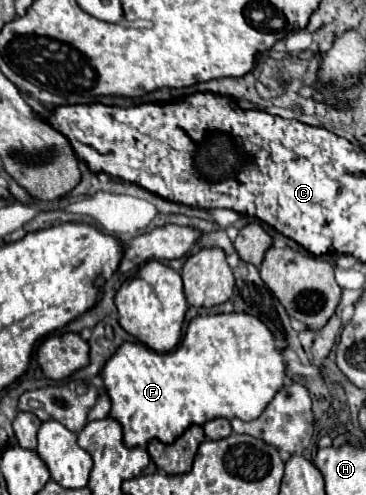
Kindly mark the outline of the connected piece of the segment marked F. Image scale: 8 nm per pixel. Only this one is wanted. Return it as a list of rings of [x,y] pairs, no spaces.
[[[220,313],[194,317],[188,323],[182,345],[168,353],[156,353],[142,343],[122,343],[106,363],[102,377],[112,401],[110,417],[120,421],[124,443],[128,447],[146,447],[152,439],[174,443],[190,425],[204,425],[210,419],[256,419],[266,409],[266,403],[284,387],[286,361],[274,343],[274,333],[258,317],[248,313]]]

